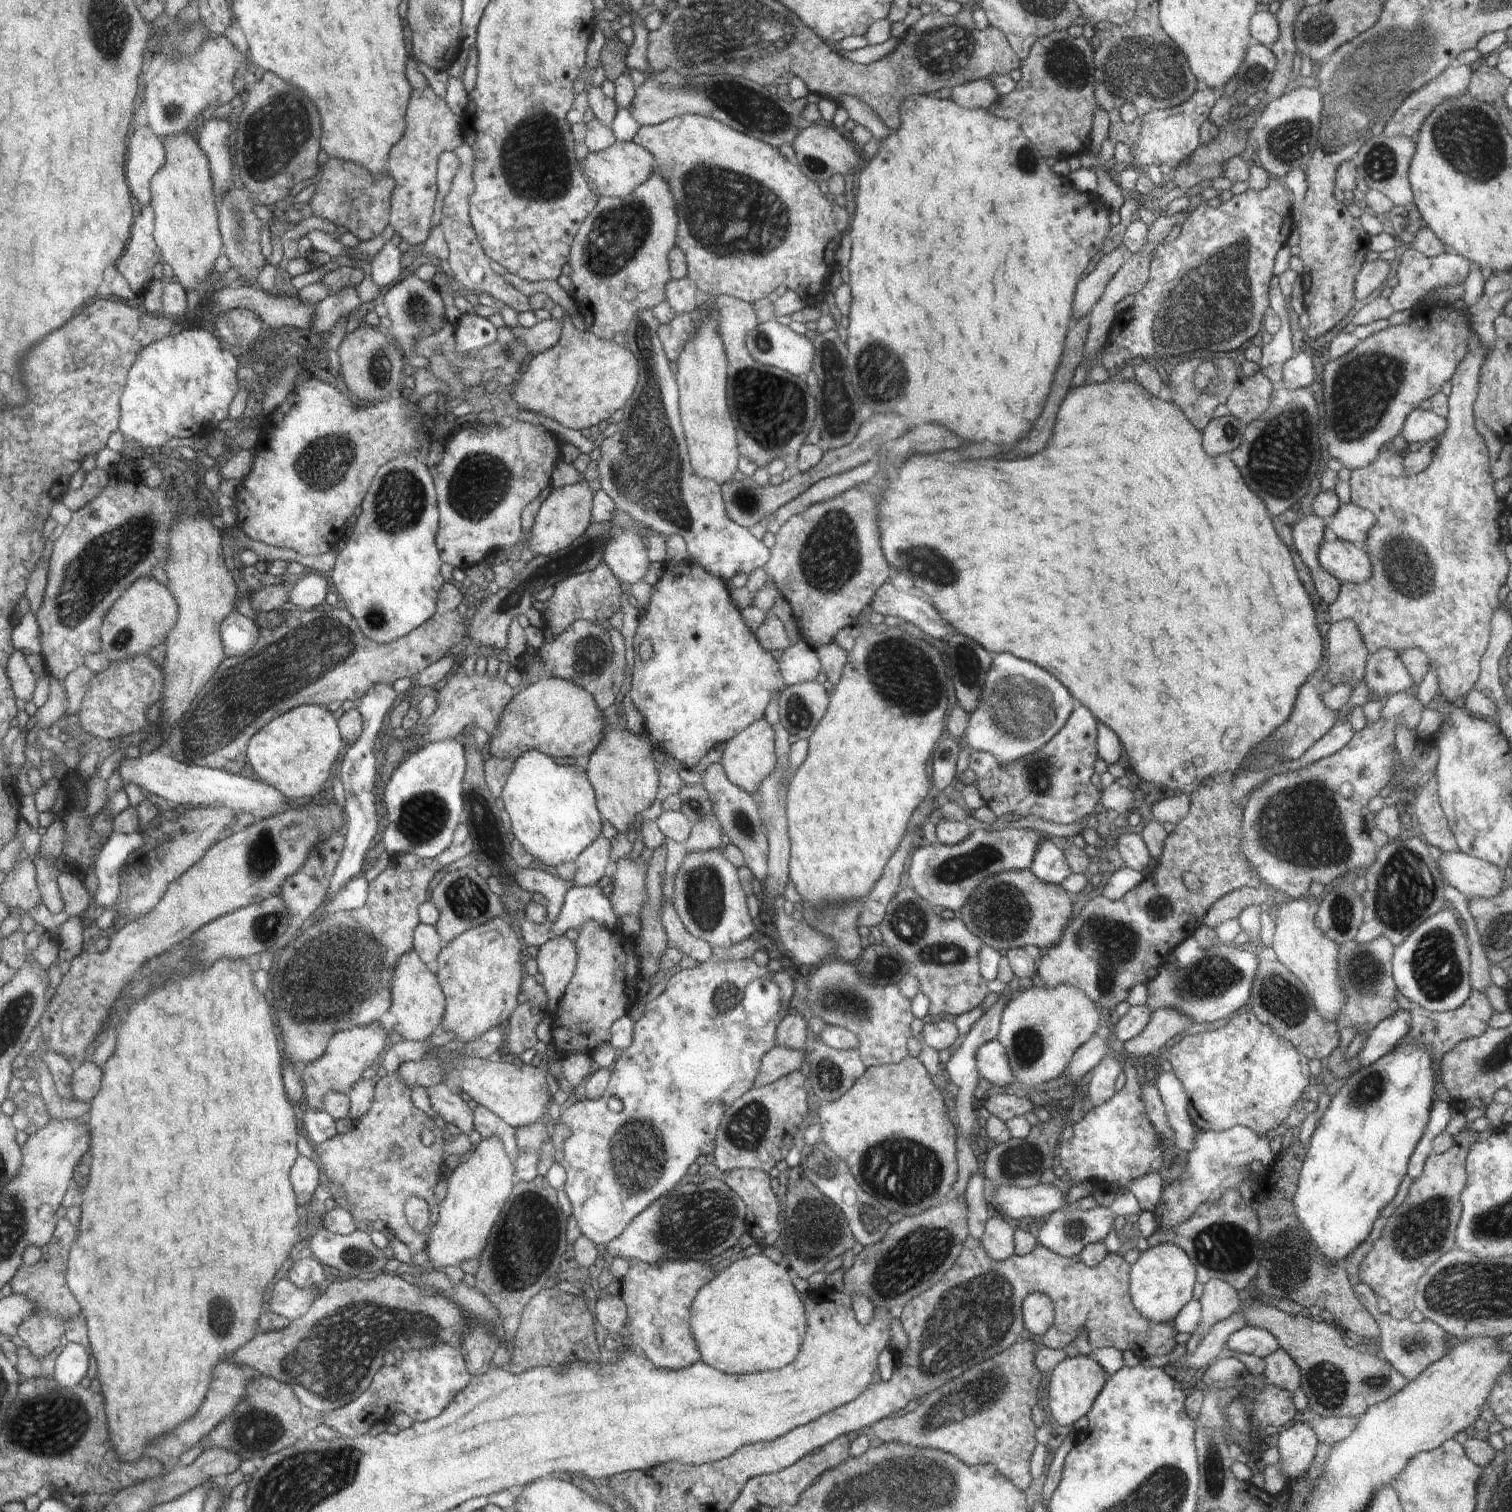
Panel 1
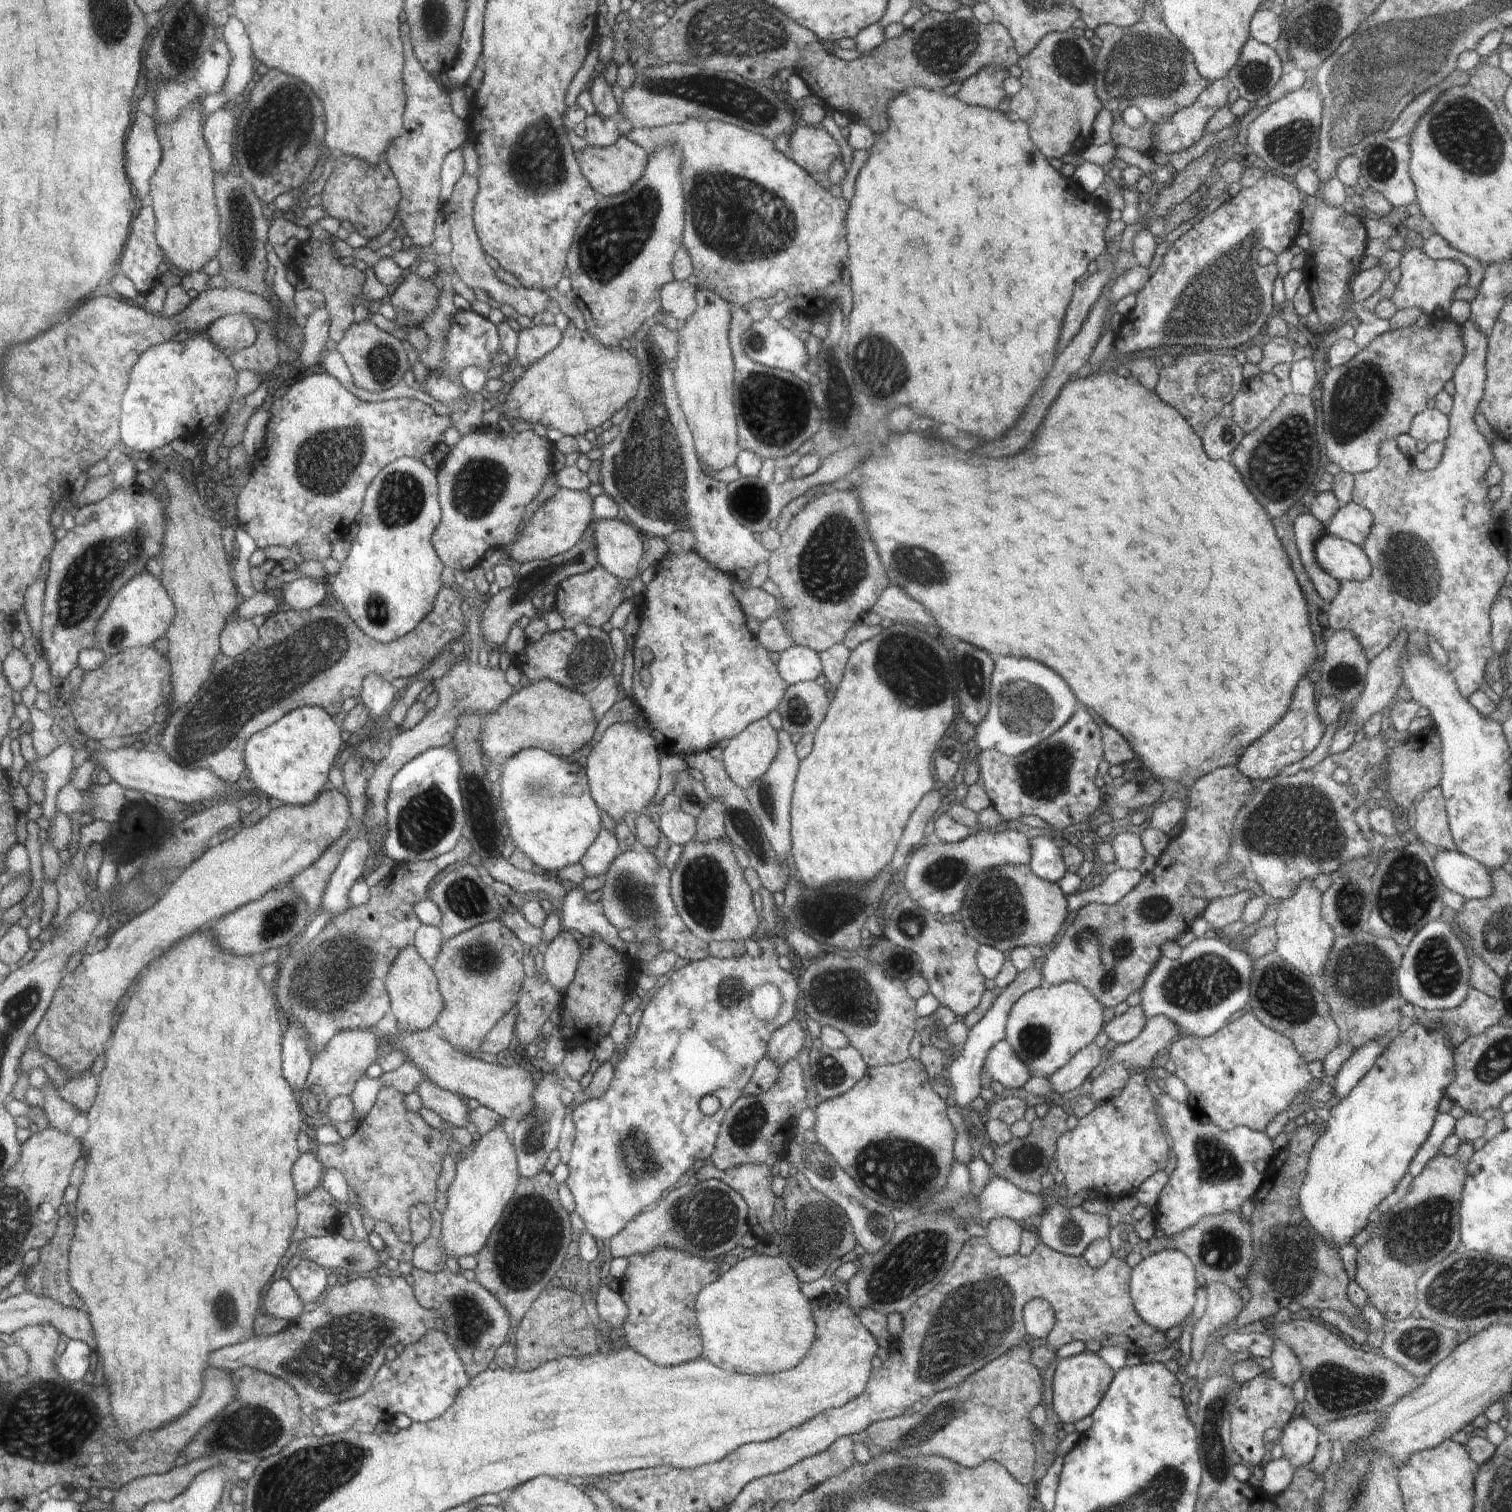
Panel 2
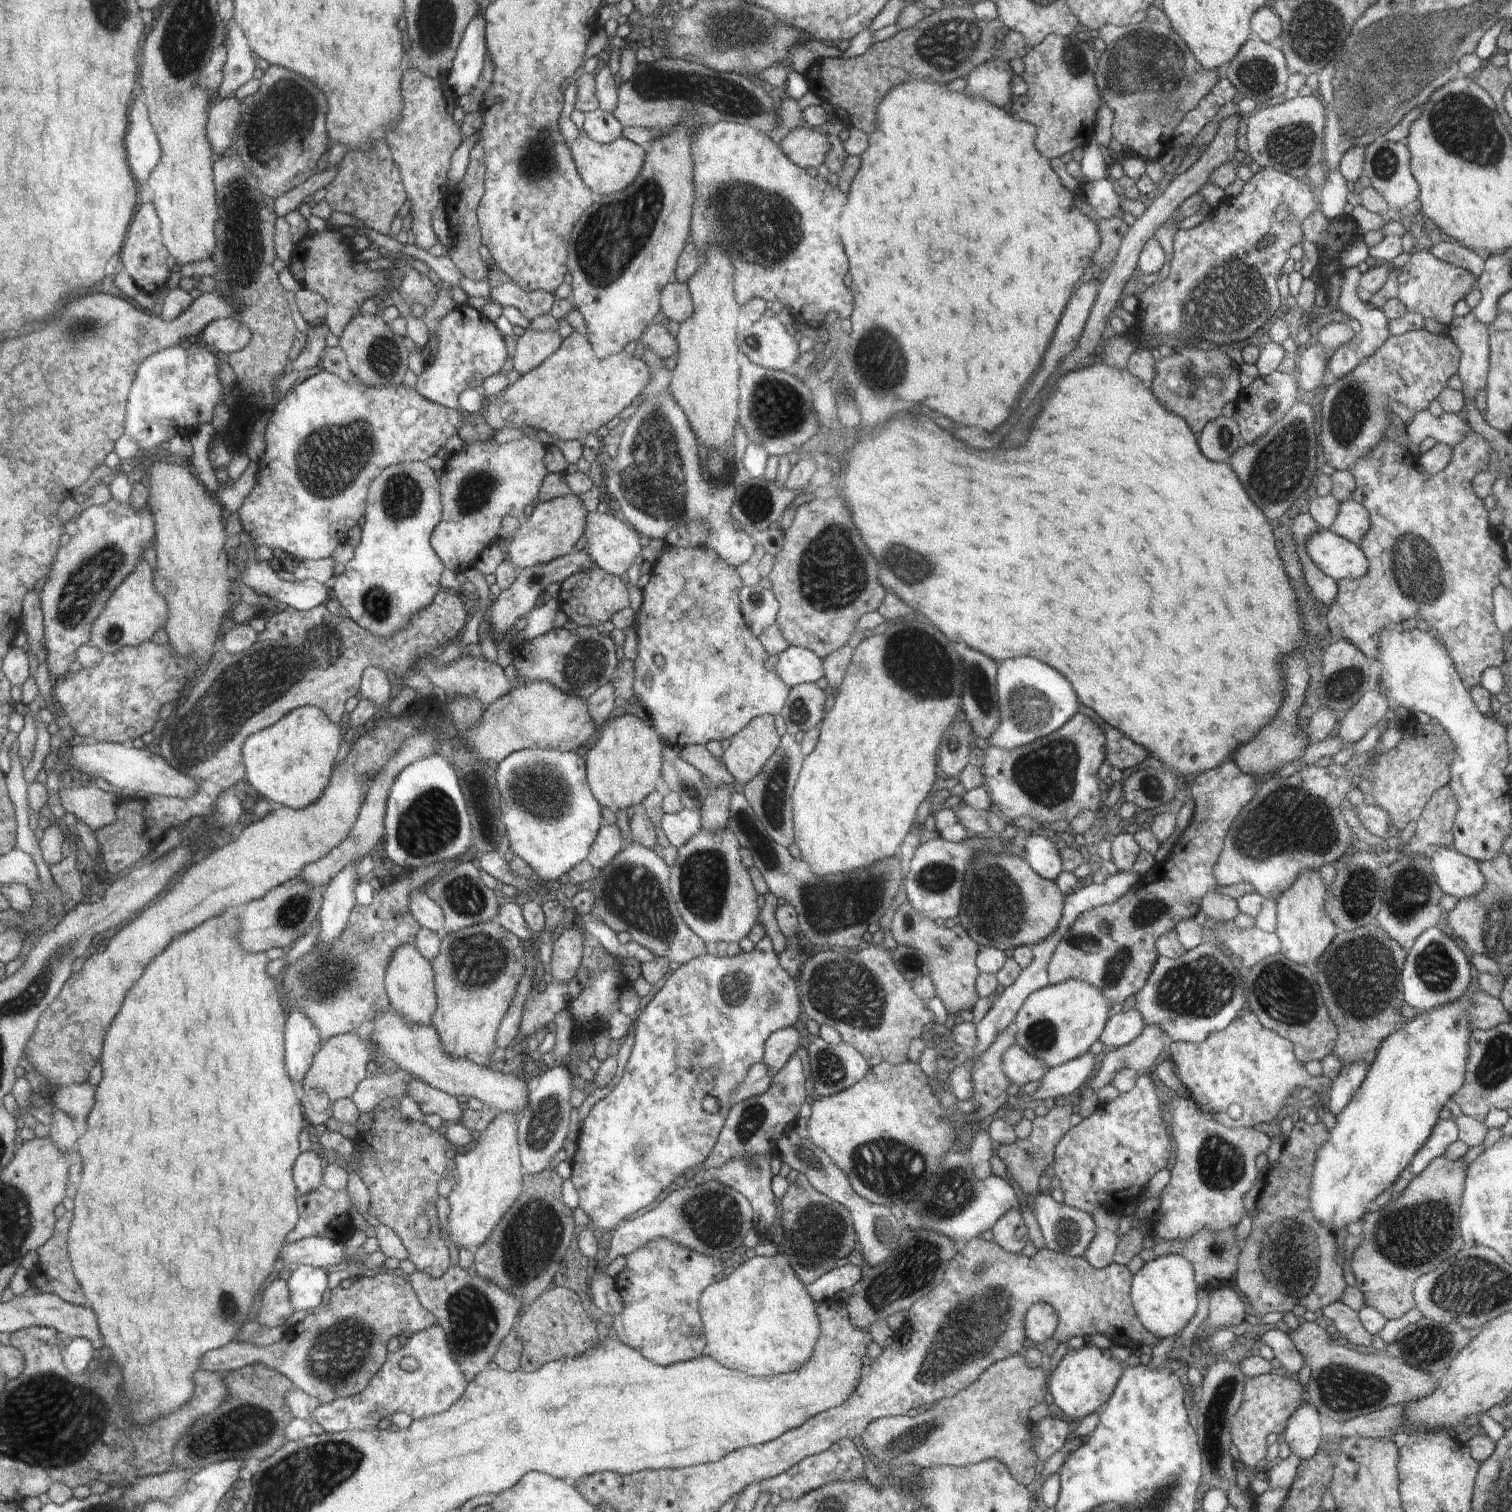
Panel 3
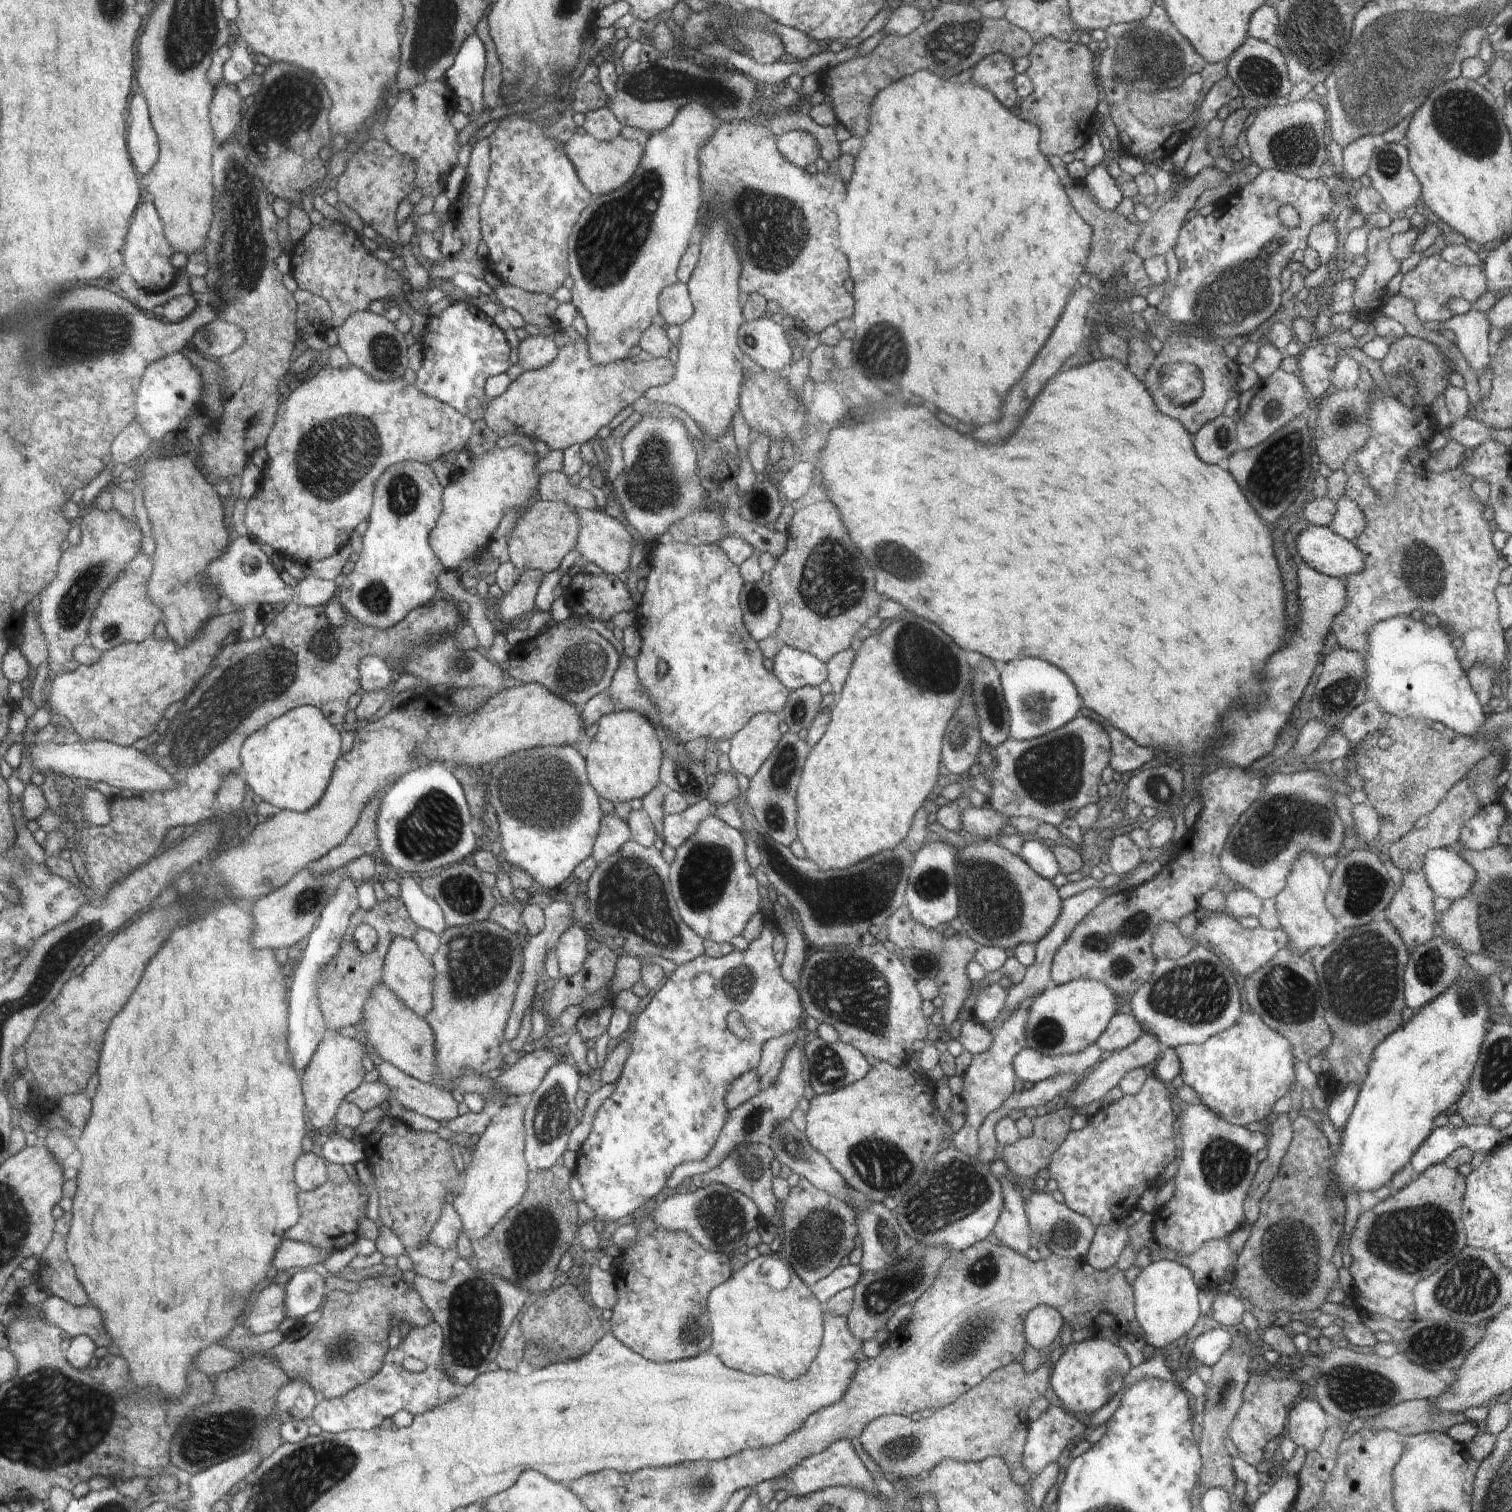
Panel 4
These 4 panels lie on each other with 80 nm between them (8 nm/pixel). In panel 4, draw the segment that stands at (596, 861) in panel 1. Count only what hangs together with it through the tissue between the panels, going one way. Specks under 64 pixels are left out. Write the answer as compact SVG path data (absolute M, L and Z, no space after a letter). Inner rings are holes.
M616 812L612 815L605 814L591 855L599 863L618 852L628 838L630 838L630 830L626 822L622 822Z

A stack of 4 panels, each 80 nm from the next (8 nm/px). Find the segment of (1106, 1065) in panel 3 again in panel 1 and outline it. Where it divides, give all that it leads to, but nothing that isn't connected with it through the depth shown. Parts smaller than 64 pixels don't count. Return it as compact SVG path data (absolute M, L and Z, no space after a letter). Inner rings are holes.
M1158 1008L1153 1012L1144 1031L1139 1036L1121 1044L1121 1047L1127 1054L1148 1059L1150 1054L1161 1052L1166 1042L1182 1033L1190 1023L1192 1023L1190 1018L1172 1008Z

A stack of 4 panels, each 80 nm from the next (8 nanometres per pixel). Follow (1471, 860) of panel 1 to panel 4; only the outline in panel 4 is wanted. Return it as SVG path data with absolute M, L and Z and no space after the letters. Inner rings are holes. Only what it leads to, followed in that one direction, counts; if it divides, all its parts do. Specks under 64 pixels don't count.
M1453 848L1430 849L1422 870L1436 896L1452 901L1463 897L1476 878L1471 864Z

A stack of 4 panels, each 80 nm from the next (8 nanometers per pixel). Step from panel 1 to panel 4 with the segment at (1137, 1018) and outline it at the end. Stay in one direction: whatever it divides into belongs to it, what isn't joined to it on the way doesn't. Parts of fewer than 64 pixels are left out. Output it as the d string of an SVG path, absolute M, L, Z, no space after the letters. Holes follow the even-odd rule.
M1116 1013L1107 1030L1095 1042L1104 1054L1121 1051L1132 1044L1143 1033L1142 1027L1131 1014Z

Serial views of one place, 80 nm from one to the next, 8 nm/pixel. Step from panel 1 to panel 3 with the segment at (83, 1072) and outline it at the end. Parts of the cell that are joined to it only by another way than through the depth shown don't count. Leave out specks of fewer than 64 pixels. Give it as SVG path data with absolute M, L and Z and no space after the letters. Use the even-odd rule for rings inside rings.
M89 1082L59 1088L52 1100L73 1115L76 1121L88 1121L97 1101L97 1088Z

